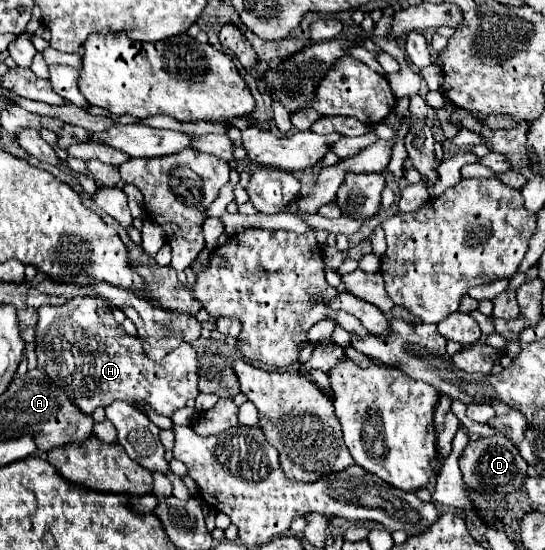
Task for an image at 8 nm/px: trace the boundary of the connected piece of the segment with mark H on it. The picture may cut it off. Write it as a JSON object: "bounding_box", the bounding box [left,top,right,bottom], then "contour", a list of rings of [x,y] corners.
{"bounding_box":[35,296,197,416],"contour":[[[77,296],[63,306],[41,306],[37,308],[39,320],[35,326],[35,354],[37,366],[47,372],[57,388],[83,412],[93,414],[95,408],[107,408],[115,400],[125,400],[137,410],[141,404],[151,406],[157,414],[171,416],[175,410],[183,408],[189,398],[197,398],[197,354],[191,344],[181,344],[177,350],[169,352],[161,362],[149,362],[141,350],[141,340],[137,336],[125,334],[113,318],[109,304],[103,298]]]}

